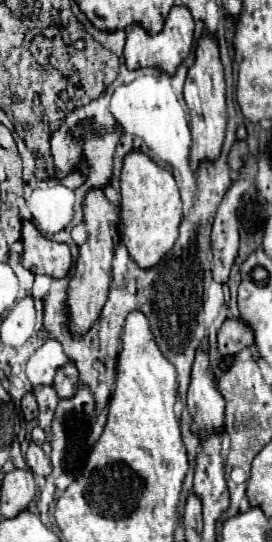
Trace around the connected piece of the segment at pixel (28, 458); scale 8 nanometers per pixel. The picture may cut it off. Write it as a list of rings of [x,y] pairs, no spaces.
[[[29,444],[29,448],[27,448],[27,452],[25,452],[25,462],[27,462],[27,466],[35,472],[35,474],[39,474],[39,476],[49,476],[51,474],[51,462],[49,462],[49,458],[43,454],[43,450],[37,446],[37,444]]]

